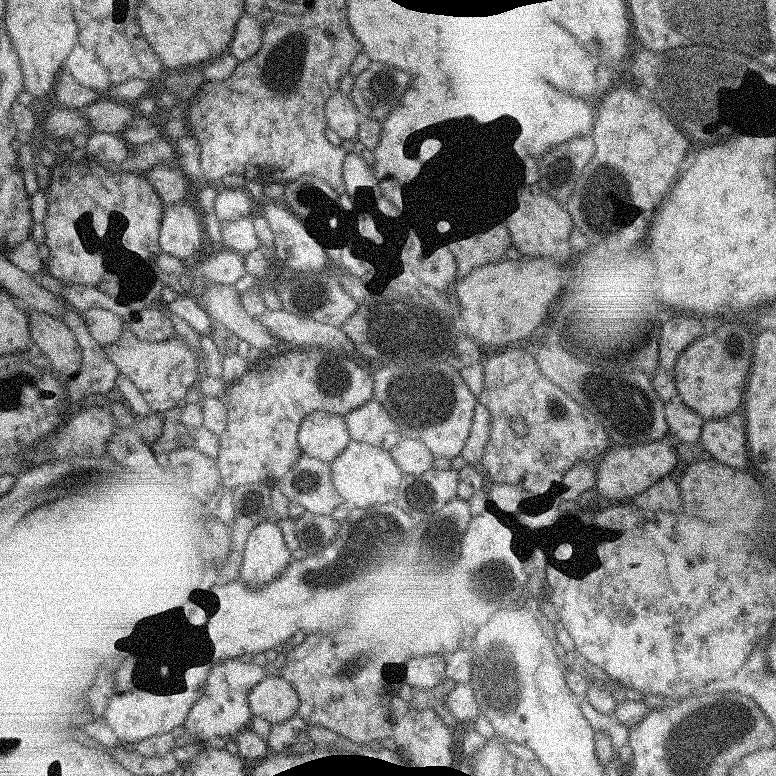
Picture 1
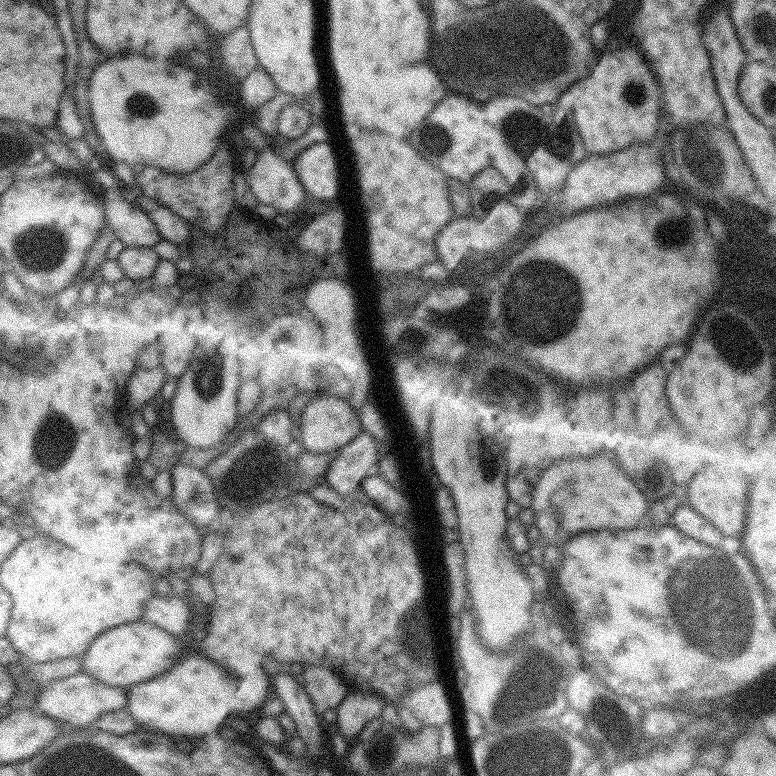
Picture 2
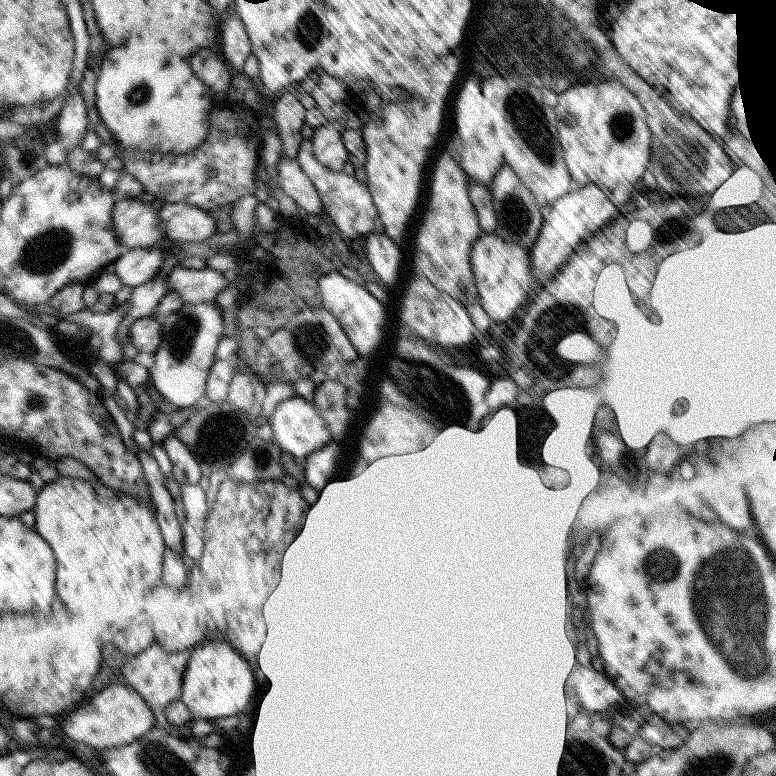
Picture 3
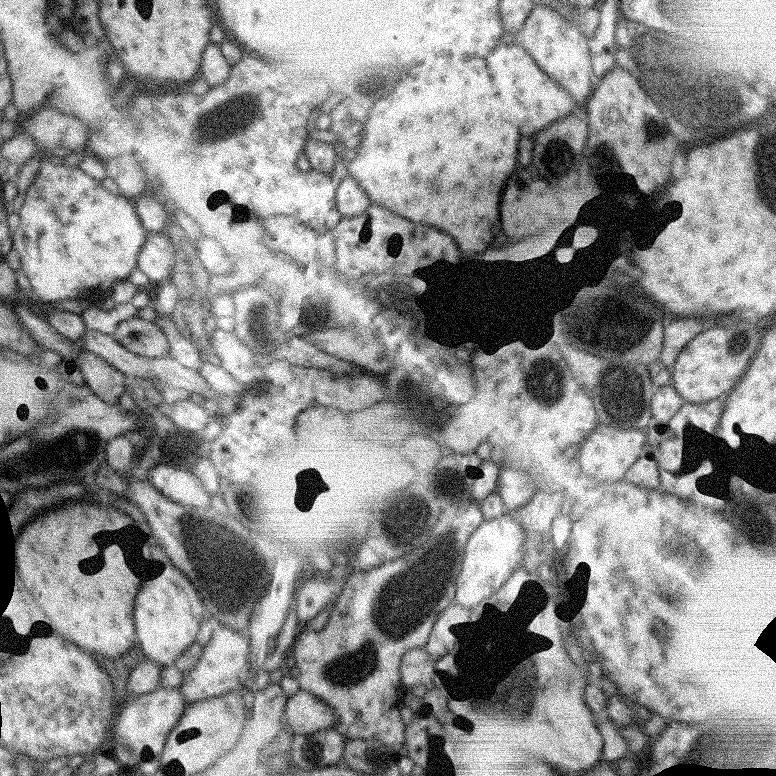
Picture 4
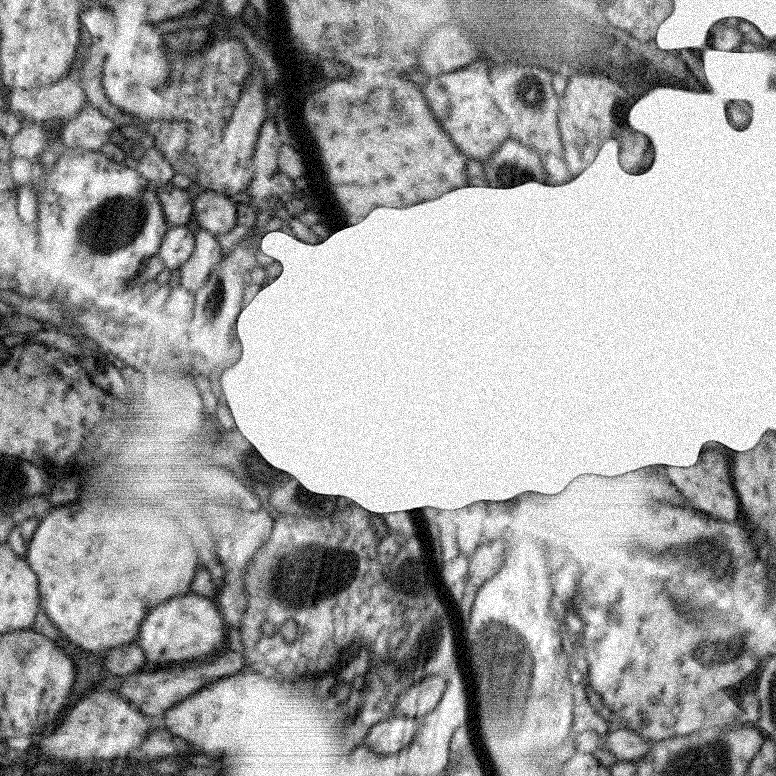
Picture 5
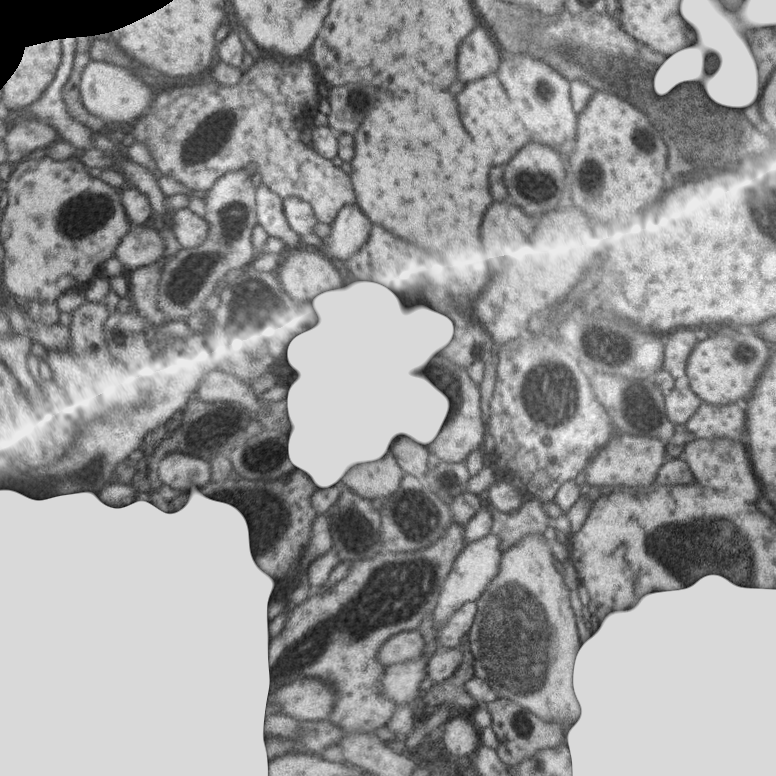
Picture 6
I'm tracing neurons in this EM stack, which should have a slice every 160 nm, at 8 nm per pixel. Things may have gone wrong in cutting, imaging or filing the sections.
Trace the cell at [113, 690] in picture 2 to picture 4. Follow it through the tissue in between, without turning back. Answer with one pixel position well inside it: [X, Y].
[226, 666]

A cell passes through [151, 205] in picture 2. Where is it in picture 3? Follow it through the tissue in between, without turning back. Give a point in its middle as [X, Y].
[187, 225]

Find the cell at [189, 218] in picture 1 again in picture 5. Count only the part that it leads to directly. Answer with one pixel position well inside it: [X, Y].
[178, 249]

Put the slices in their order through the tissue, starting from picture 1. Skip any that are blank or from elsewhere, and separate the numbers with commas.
1, 4, 6, 5, 3, 2

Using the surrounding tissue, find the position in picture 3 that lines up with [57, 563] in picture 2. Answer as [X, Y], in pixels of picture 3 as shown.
[92, 513]

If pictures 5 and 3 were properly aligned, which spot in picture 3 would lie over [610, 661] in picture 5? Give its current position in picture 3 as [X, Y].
[618, 639]

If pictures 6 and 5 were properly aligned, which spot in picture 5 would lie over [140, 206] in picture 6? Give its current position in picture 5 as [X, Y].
[178, 197]

